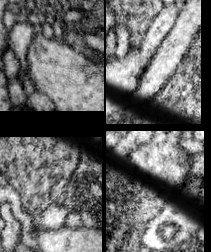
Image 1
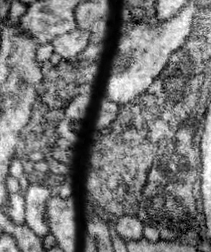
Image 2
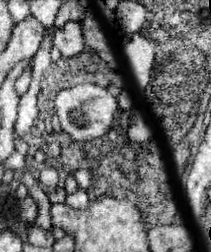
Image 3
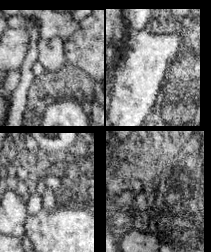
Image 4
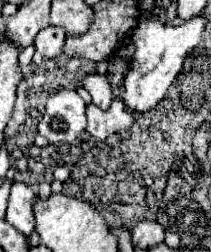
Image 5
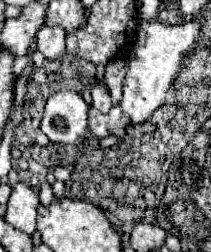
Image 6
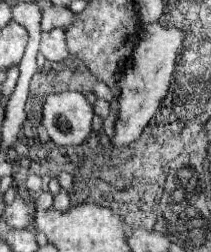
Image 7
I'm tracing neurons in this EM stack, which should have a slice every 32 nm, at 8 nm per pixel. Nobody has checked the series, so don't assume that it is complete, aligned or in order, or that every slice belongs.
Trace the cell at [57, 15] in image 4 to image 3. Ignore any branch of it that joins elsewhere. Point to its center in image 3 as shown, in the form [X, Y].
[70, 12]

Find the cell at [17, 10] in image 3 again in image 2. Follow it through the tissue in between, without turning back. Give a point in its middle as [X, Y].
[0, 6]

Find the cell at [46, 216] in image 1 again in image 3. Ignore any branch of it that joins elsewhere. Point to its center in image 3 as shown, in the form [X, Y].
[171, 242]

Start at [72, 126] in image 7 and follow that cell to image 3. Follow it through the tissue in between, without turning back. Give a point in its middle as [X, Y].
[85, 109]

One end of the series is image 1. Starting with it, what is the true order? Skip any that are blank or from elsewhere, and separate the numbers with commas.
1, 2, 5, 6, 4, 7, 3

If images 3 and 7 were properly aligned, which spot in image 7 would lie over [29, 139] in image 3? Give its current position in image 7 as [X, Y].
[16, 145]

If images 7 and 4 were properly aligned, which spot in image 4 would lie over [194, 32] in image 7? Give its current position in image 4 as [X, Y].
[182, 40]

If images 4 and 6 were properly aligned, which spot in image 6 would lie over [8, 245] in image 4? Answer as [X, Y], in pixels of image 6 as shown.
[20, 239]

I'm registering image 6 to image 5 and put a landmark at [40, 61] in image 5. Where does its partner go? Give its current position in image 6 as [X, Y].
[40, 61]

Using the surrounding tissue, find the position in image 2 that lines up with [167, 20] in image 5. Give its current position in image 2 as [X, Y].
[149, 18]

